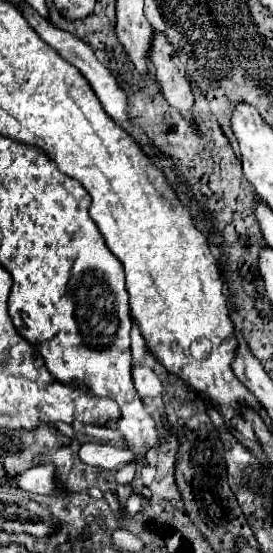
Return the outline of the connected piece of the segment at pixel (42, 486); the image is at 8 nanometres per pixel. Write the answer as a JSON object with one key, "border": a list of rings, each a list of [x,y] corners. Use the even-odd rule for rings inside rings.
{"border":[[[52,464],[34,466],[26,470],[22,476],[18,476],[16,484],[36,494],[50,494],[54,490],[54,466]]]}

